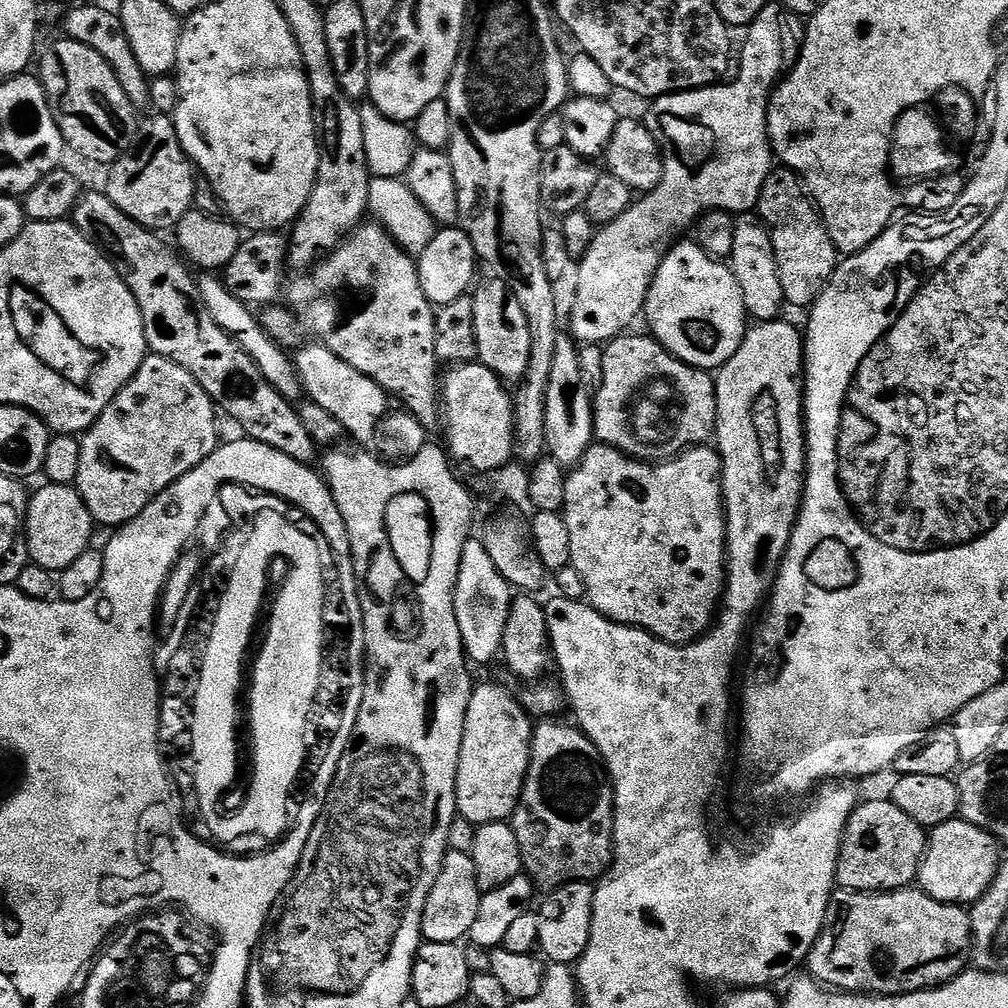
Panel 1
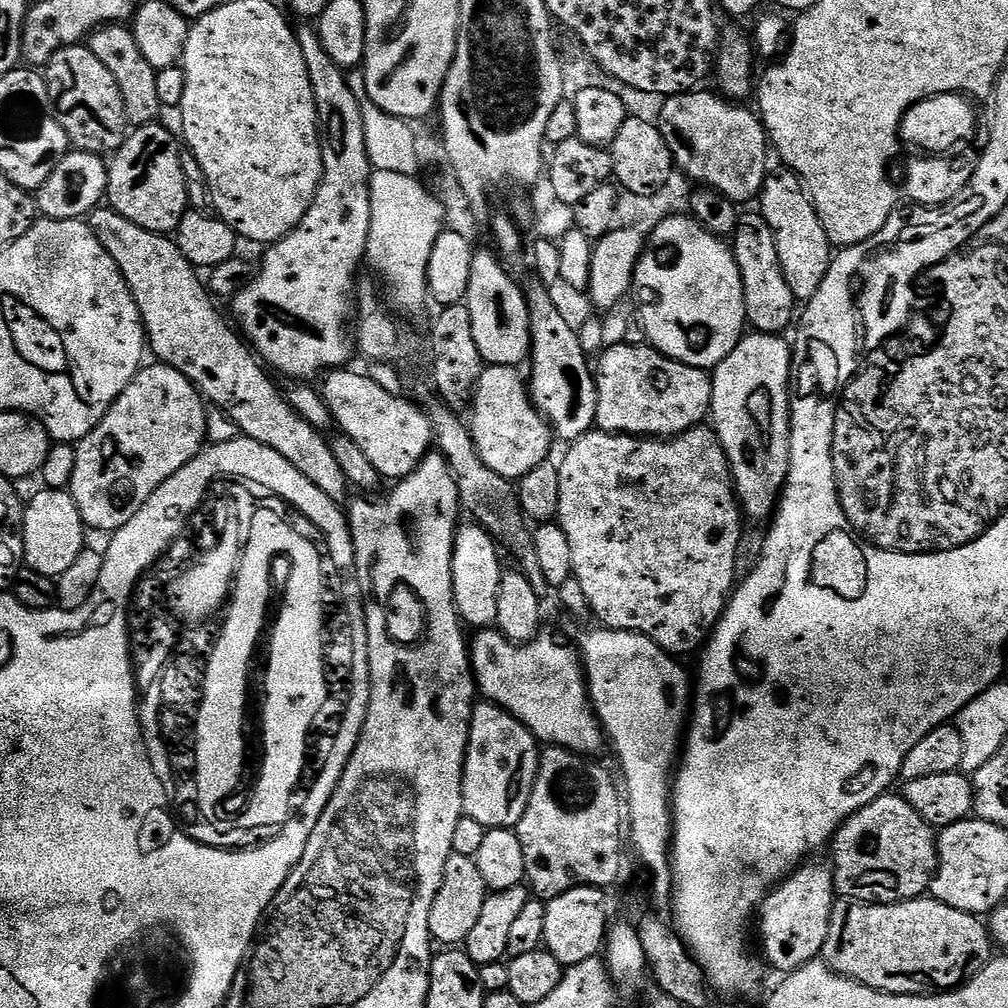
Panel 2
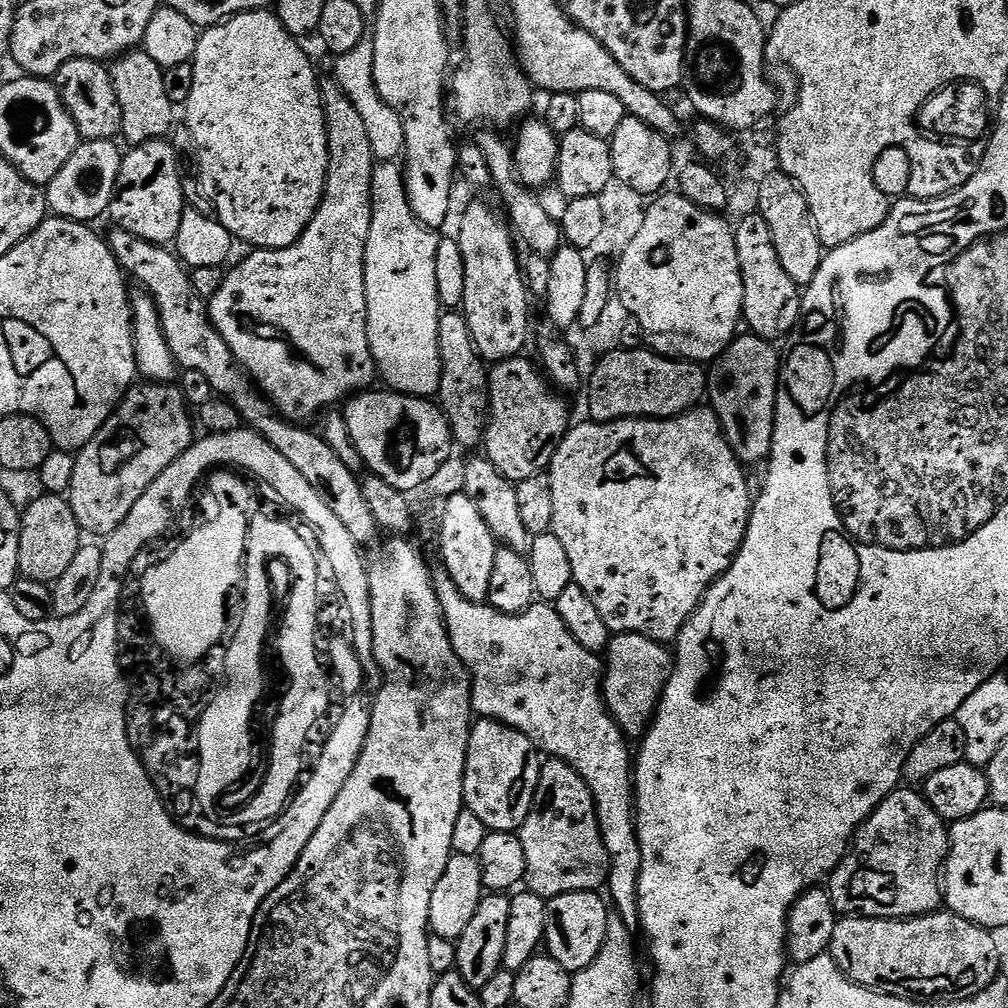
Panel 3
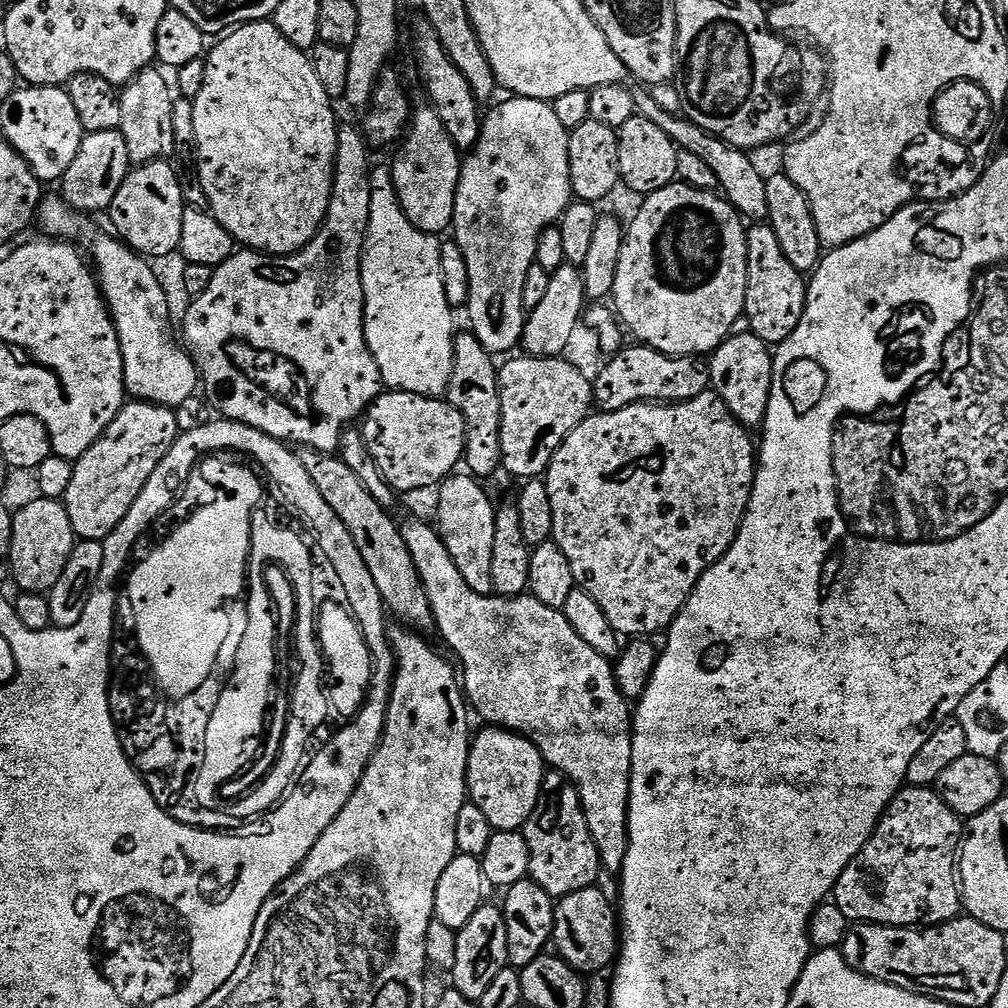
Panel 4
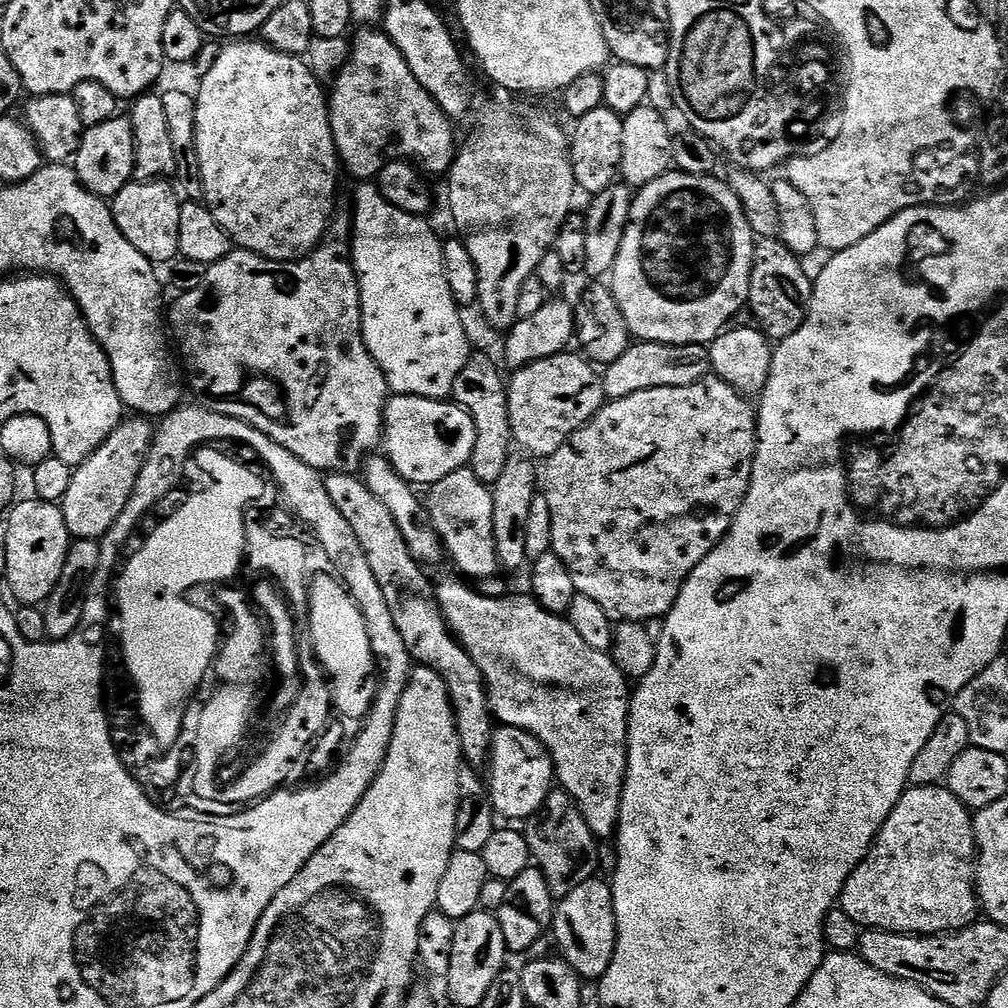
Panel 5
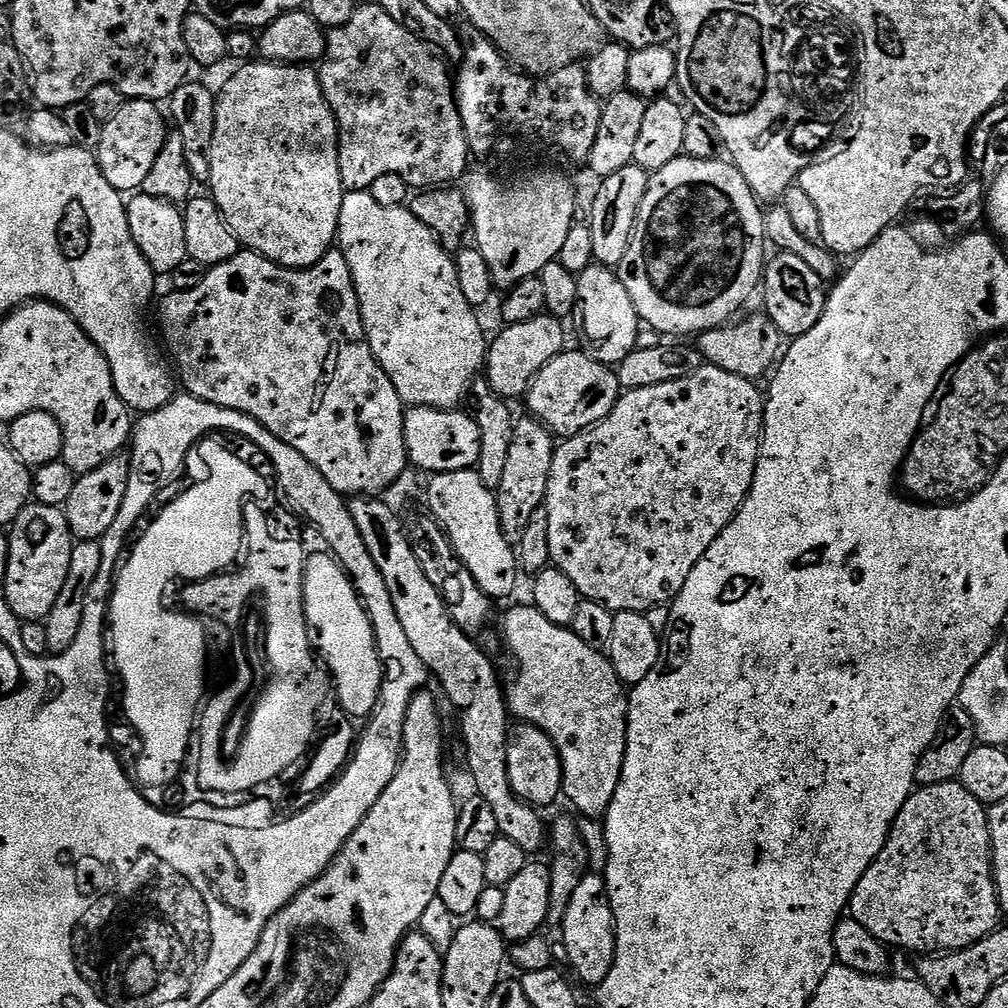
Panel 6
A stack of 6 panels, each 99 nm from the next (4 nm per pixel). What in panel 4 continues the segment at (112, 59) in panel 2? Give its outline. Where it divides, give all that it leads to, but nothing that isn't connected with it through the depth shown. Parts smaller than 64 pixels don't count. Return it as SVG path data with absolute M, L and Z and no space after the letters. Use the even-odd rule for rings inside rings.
M156 66L144 68L129 84L123 85L120 92L122 122L118 131L126 142L129 165L139 166L155 160L168 160L176 148L176 108L172 105L173 89L170 87L169 77L167 80L163 74L165 75Z

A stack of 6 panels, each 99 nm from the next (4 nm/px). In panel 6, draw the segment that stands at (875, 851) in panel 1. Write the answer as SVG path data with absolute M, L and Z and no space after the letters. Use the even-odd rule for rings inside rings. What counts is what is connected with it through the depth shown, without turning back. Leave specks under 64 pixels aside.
M959 779L917 787L909 796L902 810L896 815L896 821L888 829L888 840L884 848L866 870L866 874L860 876L858 886L852 892L850 916L862 926L866 926L866 930L870 930L870 934L874 934L874 938L878 938L880 943L889 949L905 948L908 952L920 952L919 954L943 954L956 952L959 948L969 948L1001 927L1000 900L996 897L996 884L992 879L992 843L988 829L988 814L985 805L980 804L978 798L970 794L970 790L963 788Z

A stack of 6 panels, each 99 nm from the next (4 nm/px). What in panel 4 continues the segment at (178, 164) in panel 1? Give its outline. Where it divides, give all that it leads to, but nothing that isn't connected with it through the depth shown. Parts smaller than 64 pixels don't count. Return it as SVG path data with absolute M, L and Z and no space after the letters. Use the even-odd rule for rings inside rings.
M155 160L133 167L122 182L118 194L114 194L110 215L116 227L115 235L133 252L145 258L175 253L182 242L186 188L170 165L168 160Z

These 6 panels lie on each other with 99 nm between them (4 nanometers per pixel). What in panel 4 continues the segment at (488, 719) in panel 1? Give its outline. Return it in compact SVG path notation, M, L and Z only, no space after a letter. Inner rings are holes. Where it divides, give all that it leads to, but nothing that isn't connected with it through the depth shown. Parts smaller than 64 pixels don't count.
M495 726L481 727L468 750L467 799L486 814L497 832L519 832L536 809L546 779L546 765L540 752L519 732Z

